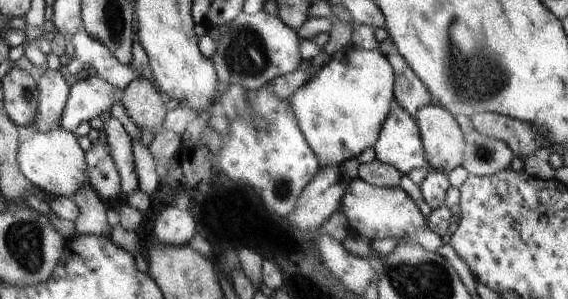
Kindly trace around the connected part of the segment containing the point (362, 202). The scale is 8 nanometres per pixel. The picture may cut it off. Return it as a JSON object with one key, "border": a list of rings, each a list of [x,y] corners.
{"border":[[[361,178],[354,179],[346,185],[343,192],[342,208],[351,235],[363,236],[370,242],[391,237],[397,239],[397,246],[416,245],[436,254],[440,253],[443,246],[441,236],[433,232],[417,203],[399,185],[381,187]]]}

